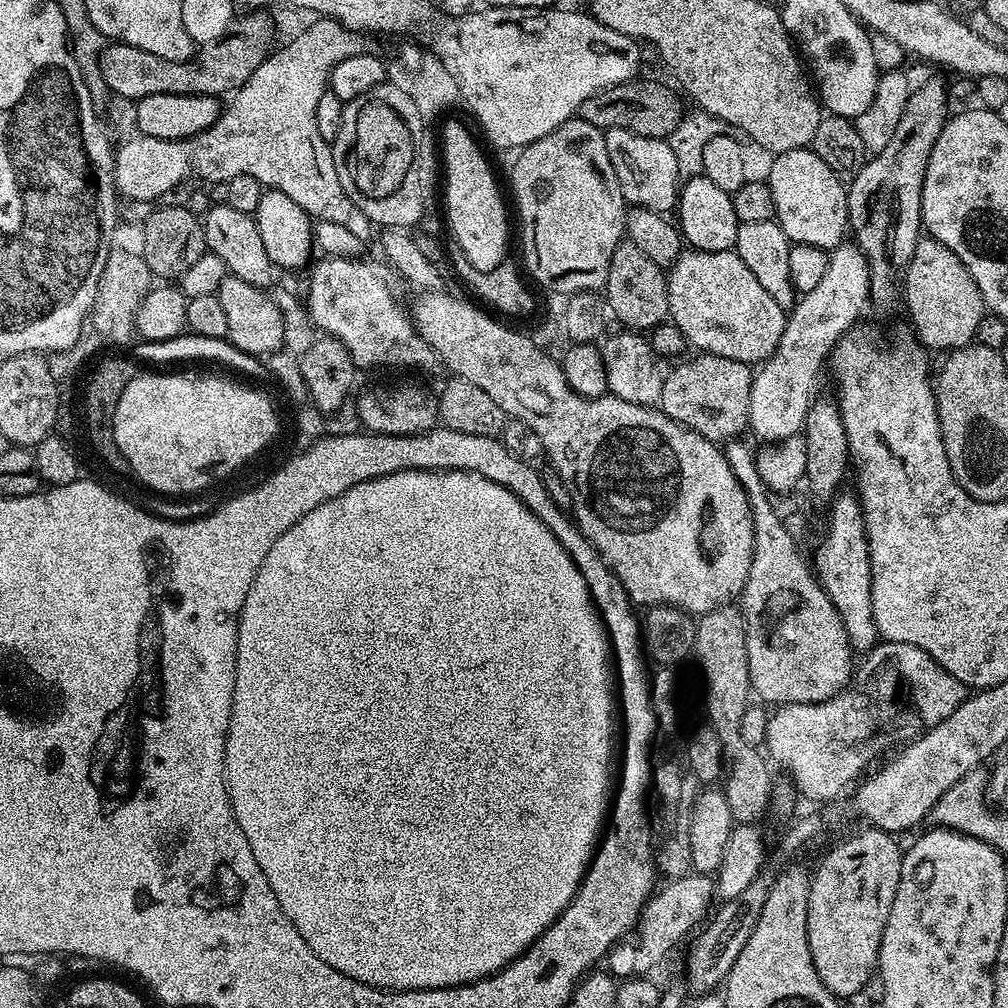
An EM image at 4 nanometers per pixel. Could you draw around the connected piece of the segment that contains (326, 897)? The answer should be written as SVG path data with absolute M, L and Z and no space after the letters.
M402 470L402 471L401 471L401 472L395 472L395 473L394 473L394 474L386 474L386 475L385 475L385 476L383 476L383 477L382 477L382 478L374 478L374 479L373 479L373 480L367 480L367 481L366 481L366 482L362 482L362 483L361 483L361 484L359 484L359 485L358 485L358 486L350 486L350 490L346 490L346 491L345 491L345 492L343 492L343 493L342 493L342 494L338 494L338 498L330 498L330 502L322 502L322 506L314 506L314 510L310 510L310 514L306 514L306 515L305 515L305 516L304 516L304 517L302 517L302 518L301 518L301 520L299 520L299 521L298 521L298 522L294 522L294 526L290 526L290 530L286 530L286 534L282 534L282 538L278 538L278 542L274 542L274 546L270 546L270 554L266 554L266 558L265 558L265 559L264 559L264 561L263 561L263 562L262 562L262 566L261 566L261 567L260 567L260 569L259 569L259 570L258 570L258 574L257 574L257 575L256 575L256 577L255 577L255 578L254 578L254 582L253 582L253 583L252 583L252 585L251 585L251 586L250 586L250 590L249 590L249 591L248 591L248 593L247 593L247 594L246 594L246 602L245 602L245 603L244 603L244 605L242 605L242 607L241 607L241 608L240 608L240 610L239 610L239 613L238 613L238 619L240 619L240 621L238 621L238 622L237 622L237 624L236 624L236 637L234 637L234 643L235 643L235 645L236 645L236 673L235 673L235 674L234 674L234 698L233 698L233 699L232 699L232 713L231 713L231 714L230 714L230 722L229 722L229 723L228 723L228 731L227 731L227 733L226 733L226 735L225 735L225 738L224 738L224 784L225 784L225 786L226 786L226 787L228 787L228 797L229 797L229 798L230 798L230 802L231 802L231 803L232 803L232 813L233 813L233 814L234 814L234 818L235 818L235 819L236 819L236 821L237 821L237 822L238 822L238 826L239 826L239 827L240 827L240 829L241 829L241 830L242 830L242 834L246 834L246 842L250 842L250 850L251 850L251 851L252 851L252 853L253 853L253 854L254 854L254 862L258 862L258 866L262 866L262 874L266 874L266 882L267 882L267 883L268 883L268 885L269 885L269 886L270 886L270 890L274 890L274 898L278 898L278 906L282 906L282 914L286 914L286 918L290 918L290 922L294 922L294 930L298 930L298 934L302 934L302 938L306 938L306 946L310 946L310 950L314 950L314 954L315 954L315 955L316 955L316 956L317 956L317 957L318 957L318 958L322 958L322 962L326 962L326 966L334 966L334 970L338 970L338 974L346 974L346 978L354 978L354 979L355 979L355 980L357 980L357 981L358 981L358 982L362 982L362 983L363 983L363 984L369 984L369 985L370 985L370 986L374 986L374 987L375 987L375 988L383 988L383 989L385 989L385 990L387 990L387 991L389 991L389 992L413 992L413 991L414 991L414 990L434 990L434 989L435 989L435 988L457 988L457 987L458 987L458 986L462 986L462 985L463 985L463 984L473 984L473 982L474 982L474 981L475 981L475 980L481 980L481 979L482 979L482 978L486 978L486 977L487 977L487 976L493 976L493 975L494 975L494 973L496 973L496 972L500 972L500 971L502 971L502 969L504 969L504 968L505 968L505 966L506 966L506 965L507 965L507 964L508 964L508 963L509 963L509 962L511 962L511 961L512 961L512 960L517 960L517 959L518 959L518 958L519 958L519 957L520 957L520 955L521 955L521 954L523 954L523 952L524 952L524 951L525 951L525 950L526 950L526 949L528 949L528 947L530 947L530 945L531 945L531 944L532 944L532 943L534 943L534 942L535 942L535 940L537 940L537 938L538 938L538 937L540 937L540 936L541 936L541 935L542 935L542 934L543 934L543 932L545 932L545 931L546 931L546 930L547 930L547 928L548 928L548 927L550 927L550 925L552 925L552 924L553 924L553 922L555 922L555 921L556 921L556 920L557 920L557 918L558 918L558 917L560 917L560 915L562 915L562 913L563 913L563 912L564 912L564 911L566 911L566 909L568 909L568 907L569 907L569 906L570 906L570 902L571 902L571 901L572 901L572 899L573 899L573 898L574 898L574 894L575 894L575 893L576 893L576 891L577 891L577 890L579 890L579 888L580 888L580 883L581 883L581 882L583 882L583 881L584 881L584 876L585 876L585 875L586 875L586 873L587 873L587 872L588 872L588 866L589 866L589 864L591 864L591 863L592 863L592 856L593 856L593 854L595 854L595 852L596 852L596 845L597 845L597 844L599 844L599 842L600 842L600 837L601 837L601 835L602 835L602 833L603 833L603 831L604 831L604 829L605 829L605 827L606 827L606 817L607 817L607 815L608 815L608 813L609 813L609 811L610 811L610 792L609 792L609 796L608 796L608 787L610 787L610 786L611 786L611 784L612 784L612 747L614 747L614 746L615 746L615 744L616 744L616 742L617 742L617 744L618 744L618 712L616 712L616 711L615 711L615 710L614 710L614 709L613 709L613 708L612 708L612 699L610 699L610 693L608 693L608 691L606 691L606 669L605 669L605 668L604 668L604 665L602 665L602 664L601 664L601 663L600 663L600 660L599 660L599 657L596 657L596 655L599 655L599 653L600 653L600 639L599 639L599 638L598 638L598 625L597 625L597 624L596 624L596 620L595 620L595 618L590 618L590 606L591 606L591 605L592 605L592 604L593 604L593 602L592 602L592 596L591 596L591 594L589 594L589 593L588 593L588 592L587 592L587 591L586 591L586 589L585 589L585 586L584 586L584 580L583 580L583 578L582 578L582 577L580 577L580 575L579 575L579 574L578 574L578 573L577 573L577 570L576 570L576 567L575 567L575 566L574 566L574 562L573 562L573 561L572 561L572 559L571 559L571 558L570 558L570 554L566 554L566 550L565 550L565 549L564 549L564 547L562 547L562 546L561 546L561 544L560 544L560 543L559 543L559 542L558 542L558 538L554 538L554 534L550 534L550 530L549 530L549 529L548 529L548 527L546 527L546 525L544 525L544 523L542 523L542 521L540 521L540 520L539 520L539 518L538 518L538 517L537 517L537 516L536 516L536 515L535 515L535 514L534 514L534 513L533 513L533 512L531 512L531 510L530 510L530 509L529 509L529 508L527 508L527 506L526 506L526 505L525 505L525 504L523 504L523 503L522 503L522 501L521 501L521 500L520 500L520 499L518 499L518 497L516 497L516 495L515 495L515 494L514 494L514 493L512 493L512 492L511 492L511 491L510 491L510 490L506 490L506 486L498 486L498 482L490 482L490 478L482 478L482 474L474 474L474 473L473 473L473 472L427 472L427 471L426 471L426 470Z

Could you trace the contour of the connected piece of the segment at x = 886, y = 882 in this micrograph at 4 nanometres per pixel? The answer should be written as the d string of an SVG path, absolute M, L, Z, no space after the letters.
M875 826L865 827L865 832L836 844L820 860L816 872L811 873L812 889L810 890L810 906L808 907L808 937L810 938L810 958L814 958L814 970L818 970L818 978L831 990L837 998L856 998L866 986L868 980L873 979L880 963L880 947L882 946L882 934L886 930L886 922L890 918L890 906L894 906L894 894L898 894L898 882L900 881L900 861L902 859L902 848L896 845L897 837L890 832L884 832Z

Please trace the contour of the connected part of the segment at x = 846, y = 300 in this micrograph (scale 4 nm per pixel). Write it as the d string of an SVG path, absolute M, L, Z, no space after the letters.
M845 242L837 246L836 248L831 249L828 265L826 266L826 274L822 274L822 278L818 282L818 286L814 286L814 290L803 293L797 299L796 303L792 305L790 309L790 315L785 319L784 322L784 333L782 338L778 342L778 346L774 350L774 354L768 357L767 360L763 361L759 365L758 371L752 377L752 389L750 390L750 408L749 408L749 420L747 427L750 429L750 432L753 432L754 435L760 439L760 442L775 442L777 440L785 440L791 436L797 435L804 427L804 419L808 413L809 408L812 406L814 397L817 395L816 392L816 379L820 376L820 367L825 367L826 361L831 357L832 349L839 344L840 339L846 335L849 335L853 331L852 328L856 324L856 319L864 312L864 307L869 307L870 299L869 292L871 290L871 276L870 270L868 268L867 258L864 256L864 252L861 248L857 247L855 243Z

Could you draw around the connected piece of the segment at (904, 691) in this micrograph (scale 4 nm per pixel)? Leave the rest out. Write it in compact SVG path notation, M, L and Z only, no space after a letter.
M884 640L868 649L864 660L859 661L848 685L834 698L826 698L813 704L782 704L766 722L766 752L773 761L777 760L788 771L787 779L808 800L832 802L843 797L843 792L853 787L861 777L860 771L871 760L876 760L887 748L895 749L921 735L922 726L931 726L949 718L958 706L970 696L970 690L954 674L942 670L930 654L910 646L906 642Z

